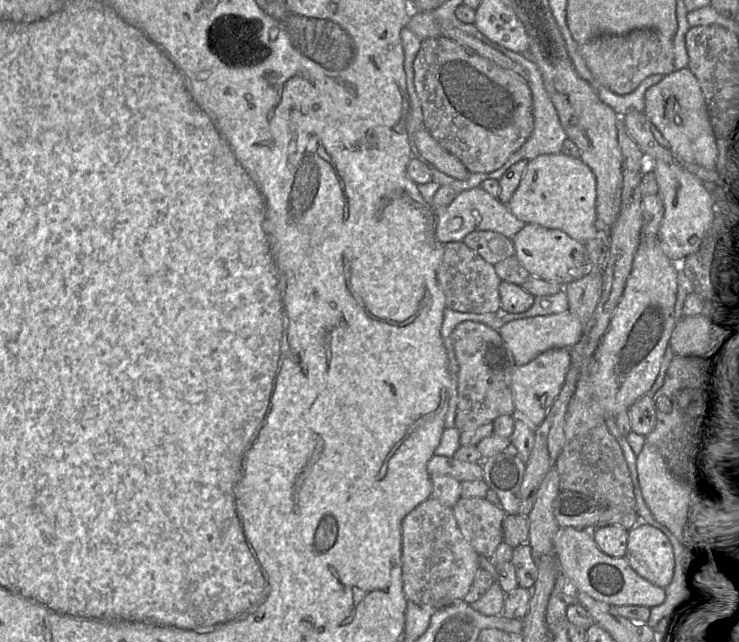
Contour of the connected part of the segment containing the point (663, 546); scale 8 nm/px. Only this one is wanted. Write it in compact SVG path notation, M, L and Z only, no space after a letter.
M641 521L628 530L625 558L643 578L665 588L675 570L675 552L668 536L655 525Z

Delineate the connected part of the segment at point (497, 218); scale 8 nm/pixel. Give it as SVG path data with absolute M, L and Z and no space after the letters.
M480 187L457 193L448 206L434 210L434 214L436 217L435 237L441 244L463 241L466 235L474 231L494 231L511 240L526 224L517 219L506 204Z

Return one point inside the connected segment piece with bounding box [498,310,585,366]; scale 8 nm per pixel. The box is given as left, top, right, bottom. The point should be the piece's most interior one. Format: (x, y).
(526, 338)

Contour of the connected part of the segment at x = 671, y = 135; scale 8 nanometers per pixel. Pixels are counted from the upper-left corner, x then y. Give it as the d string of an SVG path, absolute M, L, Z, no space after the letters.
M688 68L673 71L647 90L643 113L668 142L676 162L715 170L717 150L709 114L699 83Z

